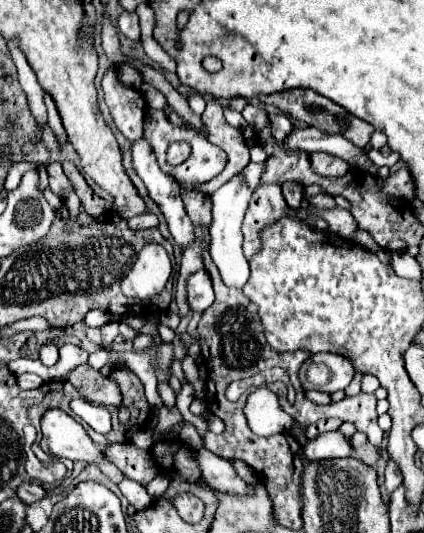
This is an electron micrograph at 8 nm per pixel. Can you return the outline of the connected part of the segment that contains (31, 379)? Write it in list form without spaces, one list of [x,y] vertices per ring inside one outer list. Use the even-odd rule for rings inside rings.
[[[25,373],[17,376],[17,384],[21,390],[34,390],[43,384],[43,380],[35,374]]]

